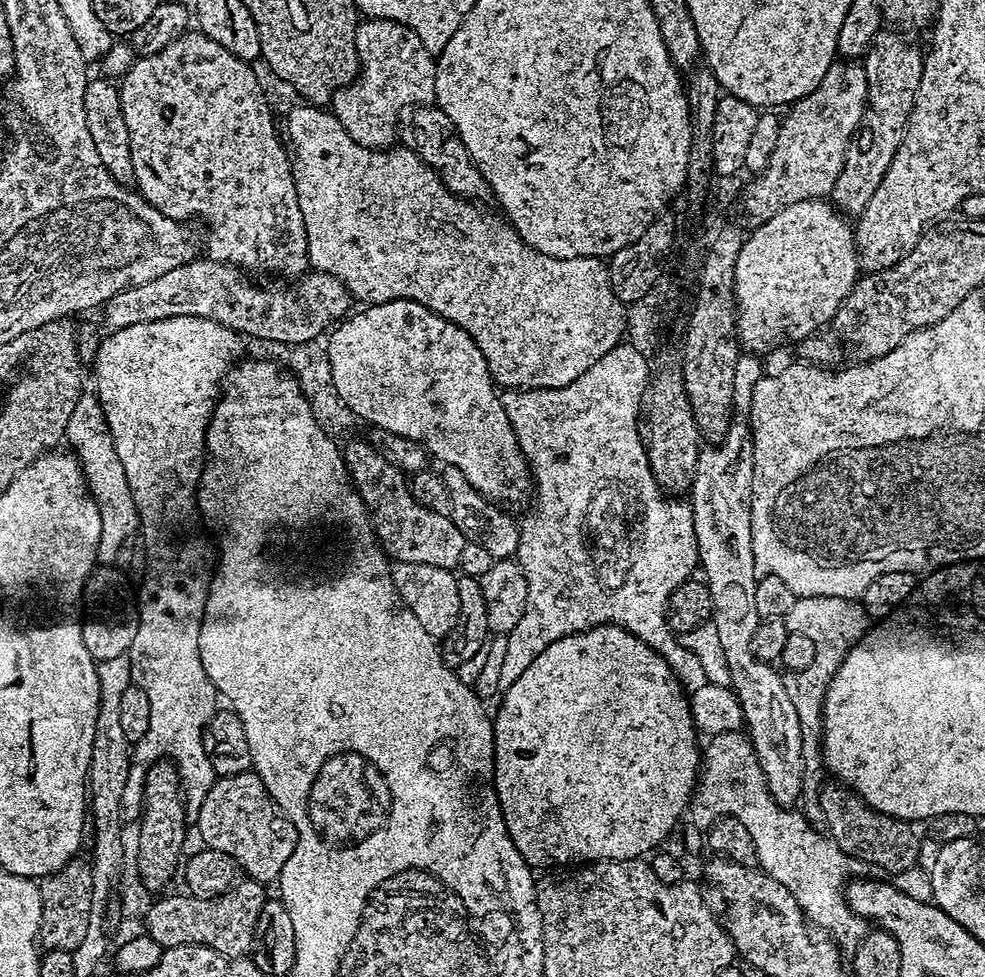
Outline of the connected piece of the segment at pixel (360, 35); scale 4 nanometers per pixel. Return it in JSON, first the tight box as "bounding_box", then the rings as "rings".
{"bounding_box":[330,19,437,150],"rings":[[[361,19],[356,25],[356,45],[360,72],[355,80],[351,80],[345,88],[339,88],[333,94],[330,111],[338,118],[338,122],[342,122],[346,134],[350,134],[354,142],[377,150],[393,147],[402,113],[413,106],[428,106],[435,101],[437,57],[430,50],[426,50],[426,46],[422,46],[422,38],[418,38],[414,30],[393,20]]]}

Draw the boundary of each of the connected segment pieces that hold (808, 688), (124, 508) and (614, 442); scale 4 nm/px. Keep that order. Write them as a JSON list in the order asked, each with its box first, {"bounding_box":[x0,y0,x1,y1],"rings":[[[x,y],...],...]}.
[{"bounding_box":[783,596,870,726],"rings":[[[802,596],[796,599],[794,606],[783,616],[789,632],[802,634],[814,642],[814,662],[806,669],[795,673],[796,684],[788,684],[790,699],[794,702],[795,713],[804,726],[824,723],[824,699],[826,690],[846,654],[868,632],[870,617],[859,599],[834,598],[833,596]]]},{"bounding_box":[67,394,140,567],"rings":[[[81,394],[78,406],[74,406],[74,414],[70,414],[67,443],[72,443],[76,463],[82,466],[84,482],[92,491],[93,501],[100,511],[100,541],[95,561],[101,567],[115,565],[118,552],[122,550],[122,542],[126,538],[137,535],[140,527],[138,506],[134,506],[134,494],[130,490],[130,482],[126,482],[126,470],[122,467],[122,458],[118,458],[118,450],[114,450],[114,438],[110,434],[110,426],[104,417],[100,400],[95,394]]]},{"bounding_box":[500,342,709,694],"rings":[[[621,342],[606,354],[602,354],[602,358],[598,358],[598,362],[594,362],[594,366],[590,366],[590,370],[586,370],[586,374],[582,374],[574,382],[570,382],[566,386],[561,388],[526,388],[500,392],[500,401],[506,410],[506,418],[510,418],[512,429],[520,439],[520,448],[528,457],[534,477],[534,507],[538,510],[536,520],[540,520],[540,524],[576,524],[576,548],[523,548],[522,545],[518,546],[515,559],[525,574],[529,594],[527,595],[524,615],[519,619],[518,626],[514,627],[514,630],[508,634],[509,642],[507,643],[506,658],[503,659],[501,689],[509,688],[518,678],[518,674],[522,674],[522,670],[526,670],[526,666],[530,666],[530,662],[534,662],[534,658],[538,658],[538,654],[542,654],[542,650],[546,650],[546,646],[550,646],[550,642],[558,642],[558,638],[566,638],[570,634],[585,632],[603,624],[616,624],[619,628],[630,630],[635,636],[642,638],[642,642],[646,642],[646,646],[653,648],[668,663],[670,670],[678,678],[678,682],[683,686],[685,692],[691,694],[694,690],[698,690],[698,686],[706,686],[709,683],[702,662],[698,660],[693,651],[686,650],[685,646],[682,646],[679,635],[672,632],[668,625],[668,599],[670,594],[682,582],[693,579],[698,568],[698,559],[692,505],[685,501],[683,504],[680,498],[669,498],[665,495],[652,475],[644,443],[641,440],[639,424],[642,421],[642,405],[646,400],[649,375],[649,357],[638,353],[627,342]]]}]

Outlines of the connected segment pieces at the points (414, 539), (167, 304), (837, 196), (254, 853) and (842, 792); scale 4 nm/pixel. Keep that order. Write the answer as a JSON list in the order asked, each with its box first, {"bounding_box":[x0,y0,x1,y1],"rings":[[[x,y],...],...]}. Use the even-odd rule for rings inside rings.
[{"bounding_box":[342,439,466,569],"rings":[[[371,439],[352,440],[343,445],[342,451],[352,485],[368,508],[372,529],[385,553],[393,561],[459,569],[466,541],[452,517],[434,514],[434,510],[426,510],[426,506],[417,502],[410,491],[409,477],[394,466],[394,462],[387,460]]]},{"bounding_box":[104,258,228,331],"rings":[[[197,258],[182,266],[168,270],[150,282],[132,285],[111,297],[104,306],[106,328],[109,331],[125,329],[126,326],[141,325],[142,322],[160,321],[168,317],[221,318],[224,314],[224,294],[228,266],[217,260]]]},{"bounding_box":[830,26,925,218],"rings":[[[892,26],[881,27],[880,32],[874,34],[874,42],[868,44],[867,54],[862,57],[868,83],[868,102],[856,135],[848,144],[842,174],[838,174],[838,182],[834,182],[830,193],[836,211],[848,218],[858,218],[862,210],[870,206],[870,198],[874,198],[878,182],[886,178],[886,170],[890,170],[890,162],[894,162],[894,154],[908,129],[914,98],[922,82],[925,53],[914,41],[907,40],[895,30],[900,31]]]},{"bounding_box":[194,770,296,886],"rings":[[[251,770],[222,776],[217,778],[214,786],[210,786],[210,794],[206,794],[206,802],[202,802],[202,810],[194,822],[195,831],[196,828],[200,831],[207,847],[230,854],[230,858],[237,860],[251,879],[265,886],[271,885],[271,880],[272,883],[279,881],[282,866],[286,866],[286,858],[294,854],[296,845],[296,825],[283,811],[258,814],[258,804],[268,804],[271,800],[266,786]]]},{"bounding_box":[820,784,920,874],"rings":[[[828,784],[820,792],[820,804],[824,807],[824,820],[828,823],[827,835],[832,837],[846,854],[856,860],[873,864],[884,874],[905,872],[917,867],[920,856],[920,840],[911,823],[899,820],[890,814],[874,810],[863,798],[847,786]]]}]

